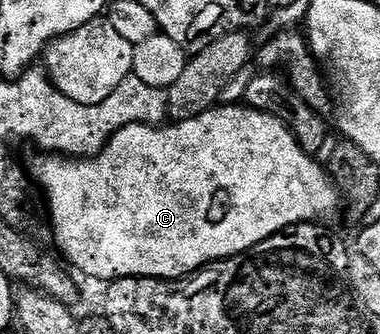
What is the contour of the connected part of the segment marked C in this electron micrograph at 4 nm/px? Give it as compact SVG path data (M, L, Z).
M218 104L216 107L208 109L203 115L195 115L186 121L166 124L164 127L156 125L128 125L123 127L108 143L102 147L101 152L96 157L86 157L84 159L70 159L60 155L49 155L37 165L37 181L41 184L41 189L45 192L45 201L49 204L49 217L53 220L53 241L57 244L57 249L78 269L81 273L86 273L89 277L94 277L97 281L105 281L104 283L112 283L118 281L121 277L162 277L165 281L174 279L184 279L214 263L220 263L228 258L237 257L241 253L245 253L248 249L255 248L259 243L263 243L268 237L274 237L276 233L284 233L293 228L295 225L304 225L306 223L316 222L317 217L325 217L328 213L333 213L337 209L337 197L339 199L339 190L331 180L328 172L317 162L316 156L310 155L307 151L303 151L303 147L299 147L299 143L295 139L295 135L285 126L277 117L272 117L261 111L246 107L244 104L225 105Z

